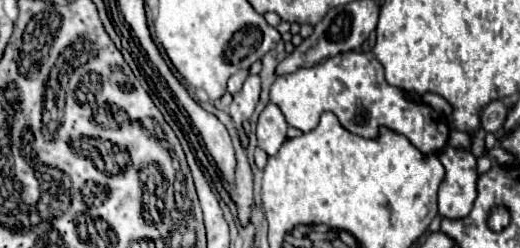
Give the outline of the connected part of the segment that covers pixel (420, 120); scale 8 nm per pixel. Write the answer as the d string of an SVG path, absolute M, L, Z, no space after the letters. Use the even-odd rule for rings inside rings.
M371 51L367 53L341 53L327 59L321 65L299 69L291 75L277 77L270 88L270 102L279 105L291 127L309 133L317 127L321 113L331 111L339 123L353 135L365 139L377 139L379 127L387 127L399 135L405 135L425 157L441 153L447 147L449 123L447 117L437 113L425 103L415 103L407 95L391 87L383 77L383 67Z

